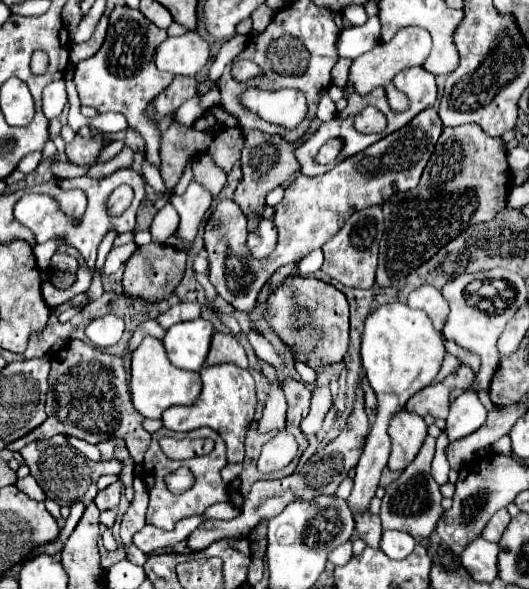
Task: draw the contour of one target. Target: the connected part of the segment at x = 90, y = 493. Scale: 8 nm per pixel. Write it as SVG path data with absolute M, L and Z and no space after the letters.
M53 436L51 440L31 442L21 450L21 456L25 464L31 468L31 476L37 480L37 484L43 488L47 498L55 500L59 506L71 506L75 502L91 504L97 496L97 480L101 474L119 474L123 464L119 460L111 462L93 462L79 450L75 450L65 436Z

